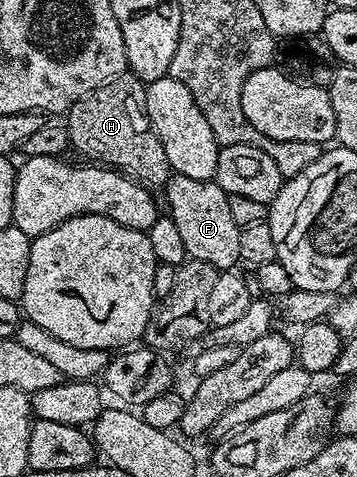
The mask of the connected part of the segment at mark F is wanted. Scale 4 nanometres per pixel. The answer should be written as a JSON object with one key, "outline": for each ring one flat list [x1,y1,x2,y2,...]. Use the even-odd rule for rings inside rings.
{"outline":[[174,174,163,188,169,202,167,213,183,236,183,249,190,259,198,259,217,268,218,272,236,268,239,263,241,227,231,218,229,194,213,179,195,181,195,177]]}

